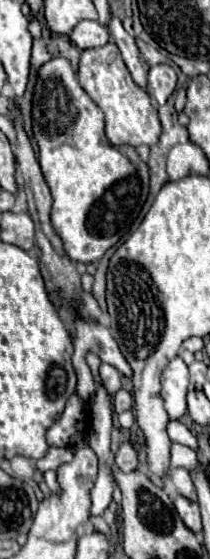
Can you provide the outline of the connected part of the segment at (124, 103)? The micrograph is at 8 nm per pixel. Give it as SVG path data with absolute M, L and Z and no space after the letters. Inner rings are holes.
M107 42L101 48L83 50L77 76L79 76L81 88L105 114L105 134L113 146L157 144L161 134L159 118L151 108L149 94L141 90L139 86L135 86L135 82L131 80L131 74L127 72L127 66L123 64L123 58L119 56L119 48L115 48L115 42Z

